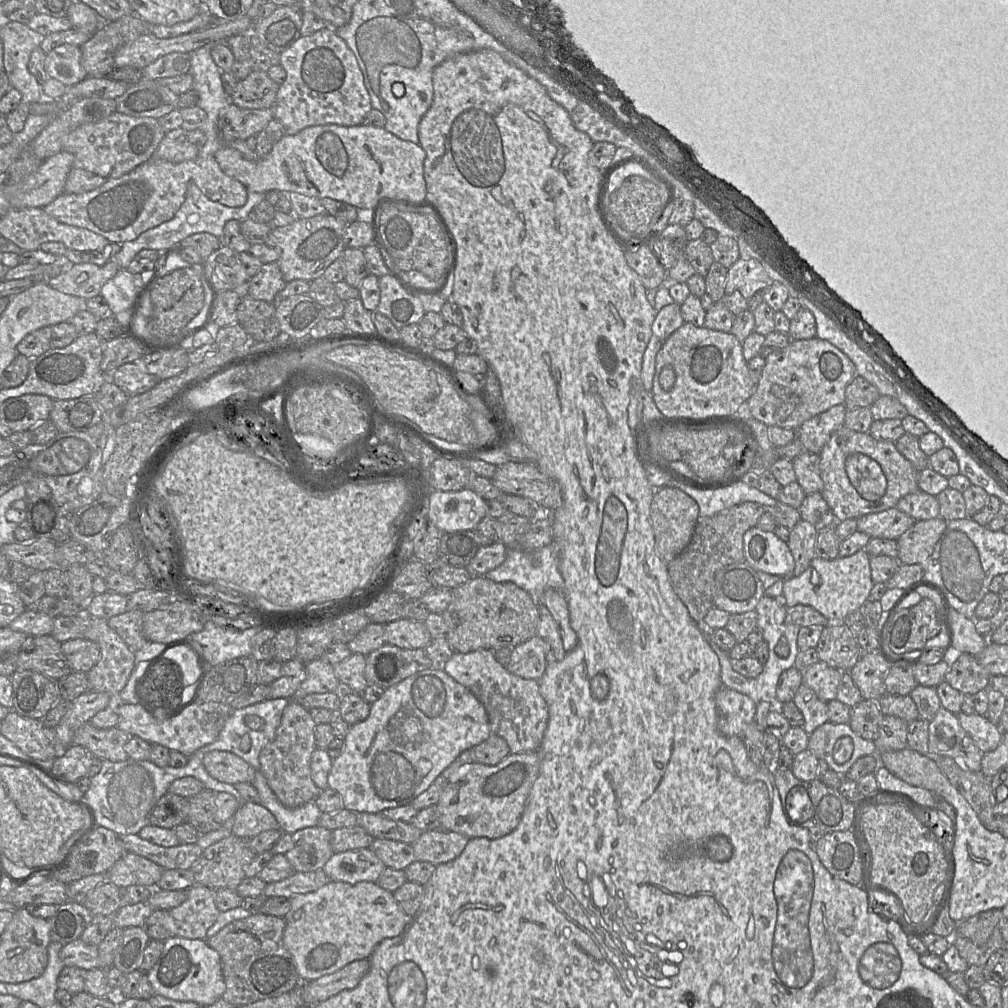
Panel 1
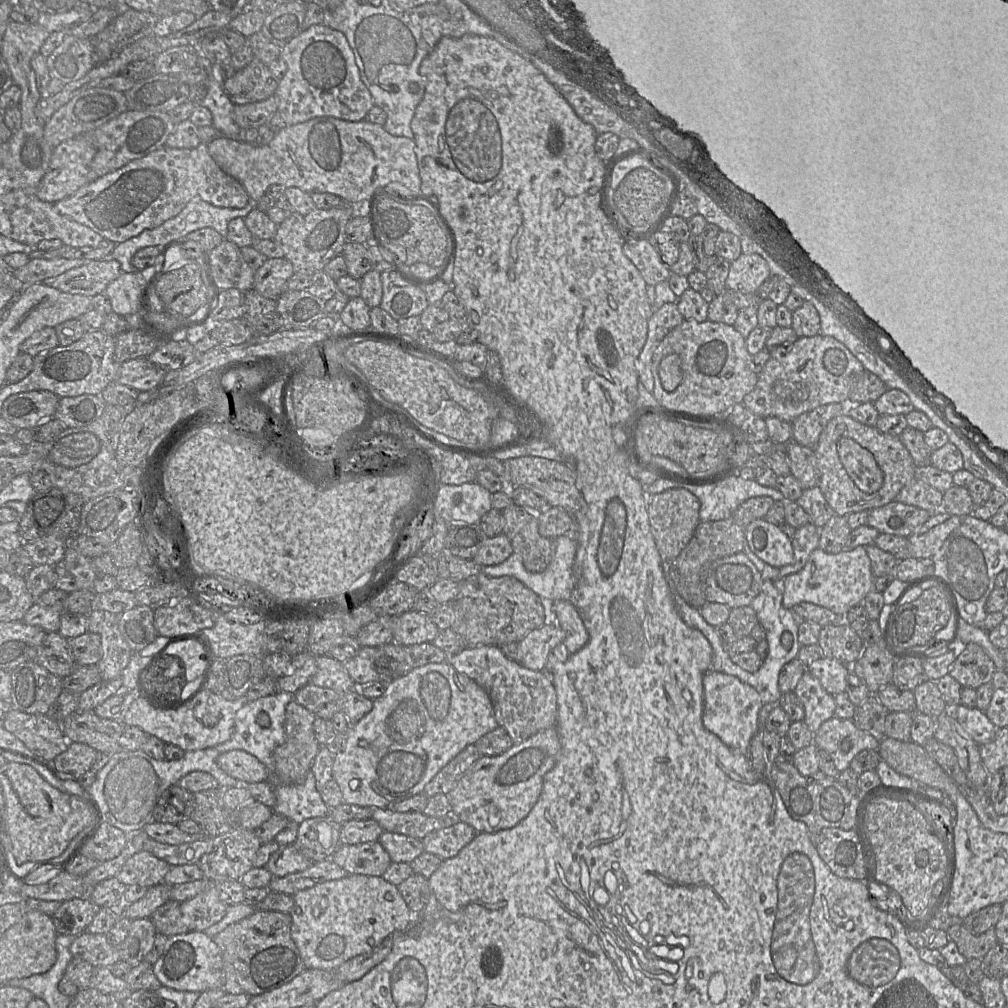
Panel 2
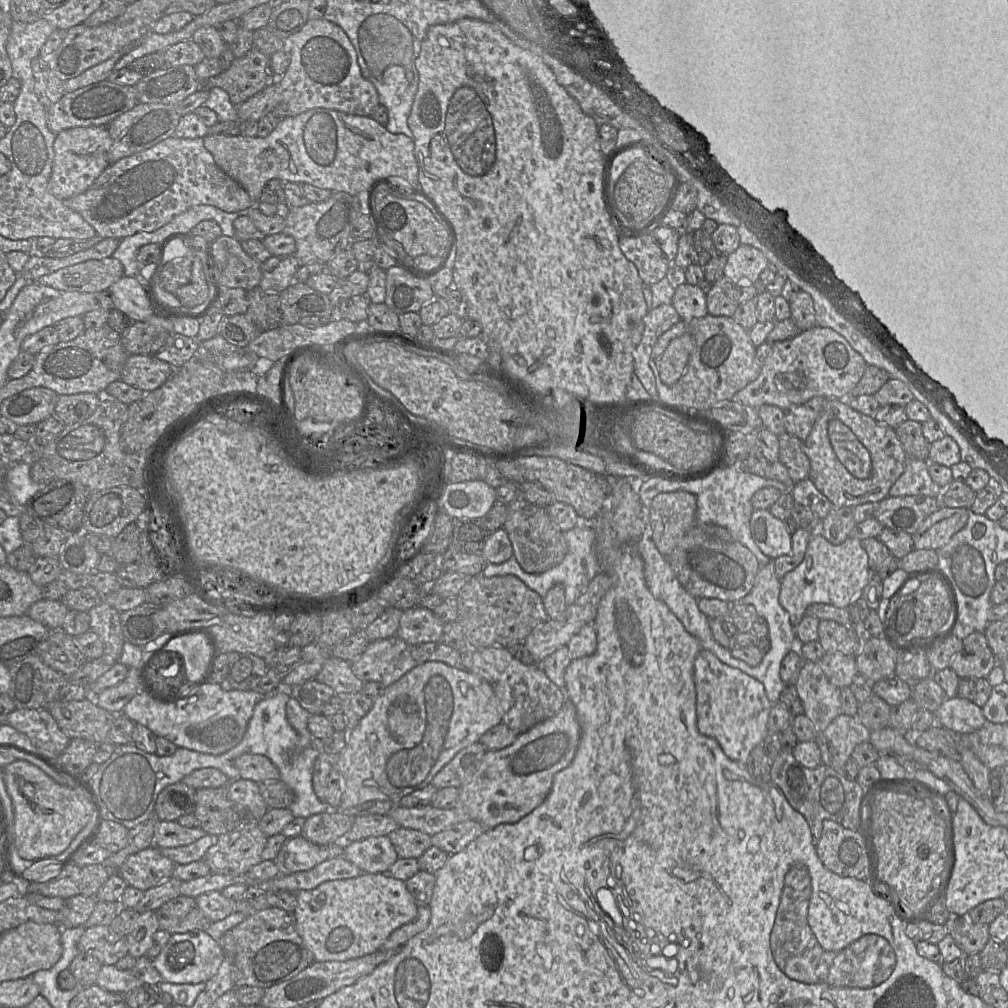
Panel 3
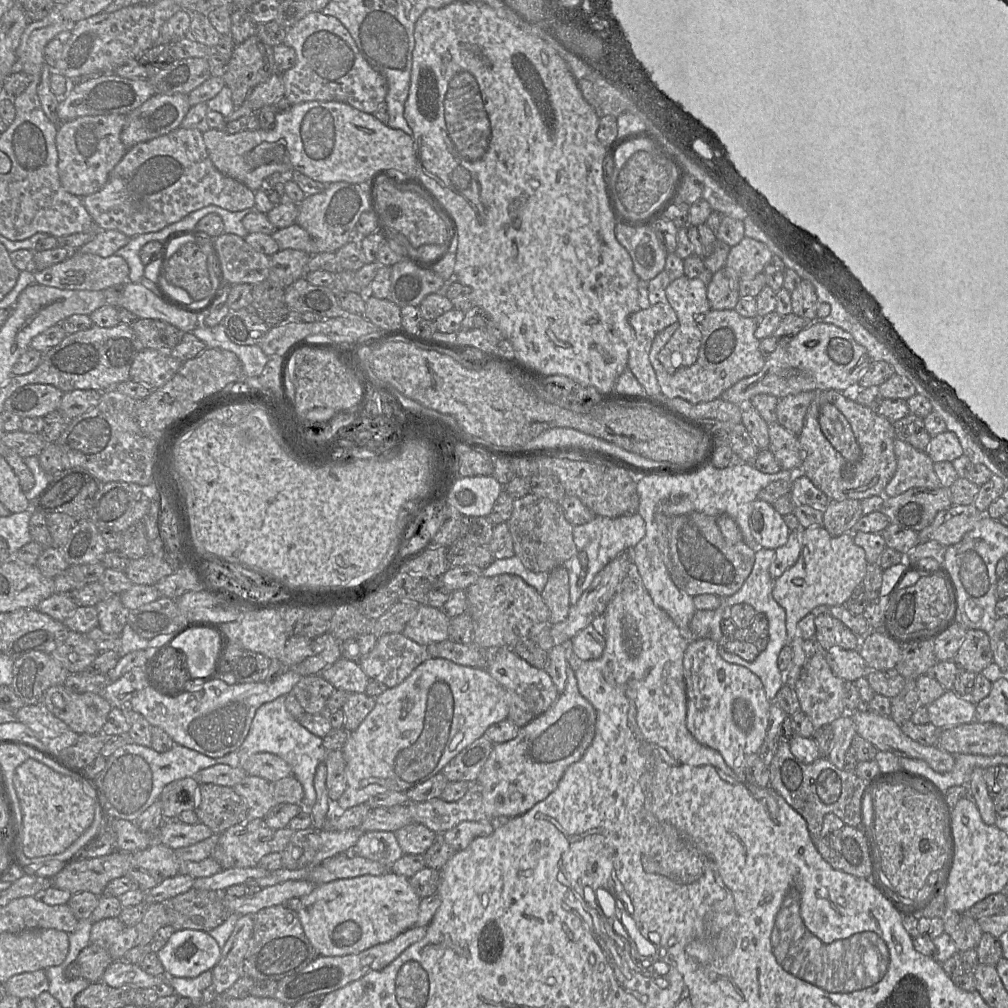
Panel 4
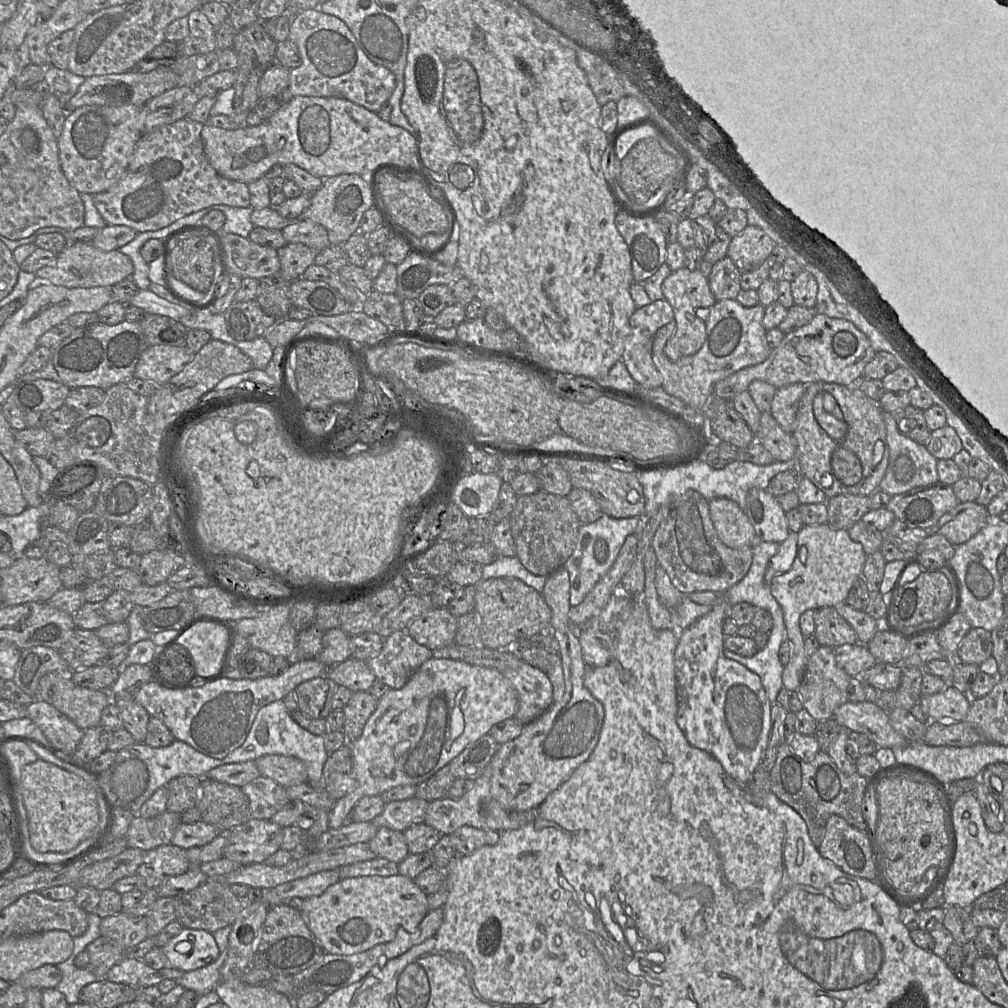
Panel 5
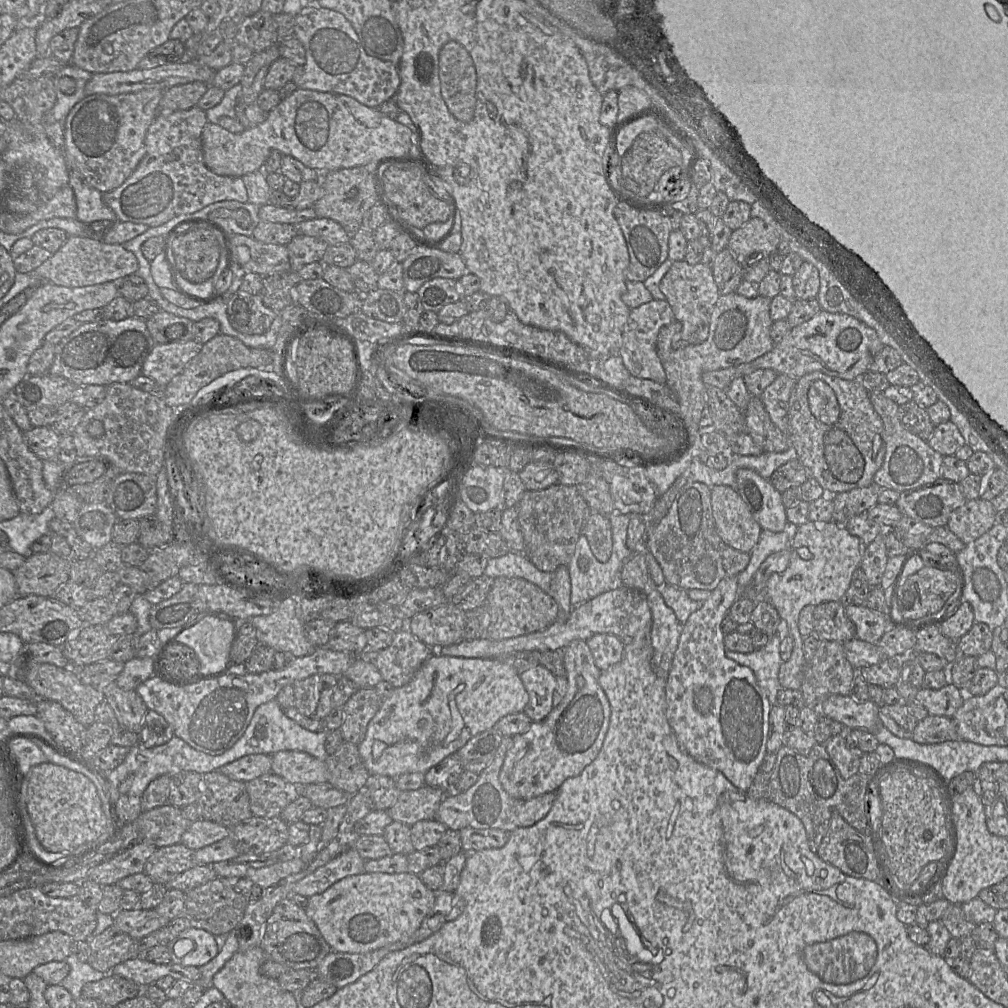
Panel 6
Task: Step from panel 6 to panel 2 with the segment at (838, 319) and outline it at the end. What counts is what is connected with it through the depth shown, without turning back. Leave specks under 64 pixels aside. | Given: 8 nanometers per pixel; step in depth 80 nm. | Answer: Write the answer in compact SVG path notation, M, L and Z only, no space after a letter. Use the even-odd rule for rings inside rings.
M822 334L801 337L791 345L770 351L770 358L758 374L755 387L744 396L742 404L749 411L762 418L776 417L791 423L799 415L822 405L830 403L848 404L849 394L864 371L865 368L862 363L844 344L835 338Z

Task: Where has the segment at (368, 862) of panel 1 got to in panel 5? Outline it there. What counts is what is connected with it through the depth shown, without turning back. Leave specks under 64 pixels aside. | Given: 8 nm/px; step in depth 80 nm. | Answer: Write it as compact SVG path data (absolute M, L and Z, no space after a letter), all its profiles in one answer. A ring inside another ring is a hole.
M387 827L379 828L368 845L376 858L384 858L397 864L409 854L403 832Z

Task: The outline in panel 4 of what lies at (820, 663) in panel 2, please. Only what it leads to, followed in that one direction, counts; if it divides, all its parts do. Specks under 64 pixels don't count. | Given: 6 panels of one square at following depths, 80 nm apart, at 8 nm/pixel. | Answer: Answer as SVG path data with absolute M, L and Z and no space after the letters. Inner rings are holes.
M833 647L824 654L832 672L844 681L854 682L869 671L858 649Z

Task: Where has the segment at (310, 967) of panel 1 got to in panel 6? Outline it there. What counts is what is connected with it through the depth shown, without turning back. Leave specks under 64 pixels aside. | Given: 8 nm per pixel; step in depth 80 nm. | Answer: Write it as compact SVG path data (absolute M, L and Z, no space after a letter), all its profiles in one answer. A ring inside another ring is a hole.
M364 872L345 877L324 892L309 897L305 911L331 947L331 951L367 953L413 934L433 908L436 894L437 892L430 890L422 882L420 875L411 872L394 874Z

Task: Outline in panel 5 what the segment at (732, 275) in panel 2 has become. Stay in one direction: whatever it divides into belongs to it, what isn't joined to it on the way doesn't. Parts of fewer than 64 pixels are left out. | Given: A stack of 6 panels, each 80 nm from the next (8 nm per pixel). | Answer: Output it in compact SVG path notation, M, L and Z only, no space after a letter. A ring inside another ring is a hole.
M747 225L742 233L731 238L727 256L745 273L760 266L774 247L774 241L763 230Z

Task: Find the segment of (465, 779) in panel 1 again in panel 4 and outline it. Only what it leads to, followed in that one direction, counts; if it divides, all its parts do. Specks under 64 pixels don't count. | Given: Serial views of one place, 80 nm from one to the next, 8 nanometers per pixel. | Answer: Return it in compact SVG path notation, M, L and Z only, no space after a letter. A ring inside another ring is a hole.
M571 641L565 642L562 646L568 662L565 689L546 712L520 728L514 739L494 745L476 781L472 783L478 785L484 811L493 820L492 822L497 823L522 815L544 800L557 788L566 769L582 758L594 738L597 713L592 704L580 694L575 676L580 661L573 654Z

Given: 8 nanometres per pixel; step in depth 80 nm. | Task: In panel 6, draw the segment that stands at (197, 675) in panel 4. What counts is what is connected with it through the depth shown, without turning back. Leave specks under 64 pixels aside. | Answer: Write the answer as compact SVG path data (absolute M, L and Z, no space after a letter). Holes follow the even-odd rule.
M207 615L178 634L177 640L199 655L200 674L213 675L220 672L226 663L232 630L232 624L226 619Z

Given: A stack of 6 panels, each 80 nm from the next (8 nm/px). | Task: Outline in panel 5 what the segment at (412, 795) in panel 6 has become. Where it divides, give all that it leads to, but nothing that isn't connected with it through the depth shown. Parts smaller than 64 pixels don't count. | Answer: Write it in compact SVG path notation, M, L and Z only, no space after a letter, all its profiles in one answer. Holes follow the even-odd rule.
M416 796L387 803L381 814L371 822L378 828L387 827L403 832L407 828L424 823L428 801Z

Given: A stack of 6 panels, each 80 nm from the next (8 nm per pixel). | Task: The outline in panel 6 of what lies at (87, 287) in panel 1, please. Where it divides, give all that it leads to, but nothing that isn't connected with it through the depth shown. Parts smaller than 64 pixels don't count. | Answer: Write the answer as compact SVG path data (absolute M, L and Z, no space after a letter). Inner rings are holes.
M68 236L57 252L33 271L36 279L64 287L83 287L114 281L134 274L139 268L136 256L122 244L107 244L102 239Z

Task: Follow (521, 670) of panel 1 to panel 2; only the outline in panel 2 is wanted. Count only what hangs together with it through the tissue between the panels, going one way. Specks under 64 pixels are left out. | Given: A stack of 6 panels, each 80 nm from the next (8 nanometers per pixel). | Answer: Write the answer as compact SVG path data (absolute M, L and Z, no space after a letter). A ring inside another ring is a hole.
M555 621L546 622L518 642L518 663L531 670L544 671L549 653L564 639L565 632Z

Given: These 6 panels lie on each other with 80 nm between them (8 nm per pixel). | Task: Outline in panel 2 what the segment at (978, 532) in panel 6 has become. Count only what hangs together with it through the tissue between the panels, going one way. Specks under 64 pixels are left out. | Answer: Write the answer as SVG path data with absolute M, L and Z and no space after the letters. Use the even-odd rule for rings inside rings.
M940 510L932 513L922 526L907 537L909 557L932 558L950 534L960 526L962 518Z

